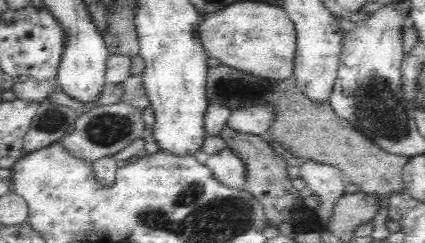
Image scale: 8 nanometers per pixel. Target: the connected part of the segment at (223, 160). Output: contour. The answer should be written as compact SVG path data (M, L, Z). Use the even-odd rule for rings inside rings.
M228 147L211 155L206 162L217 181L224 183L231 189L243 190L246 184L247 168L243 160Z

